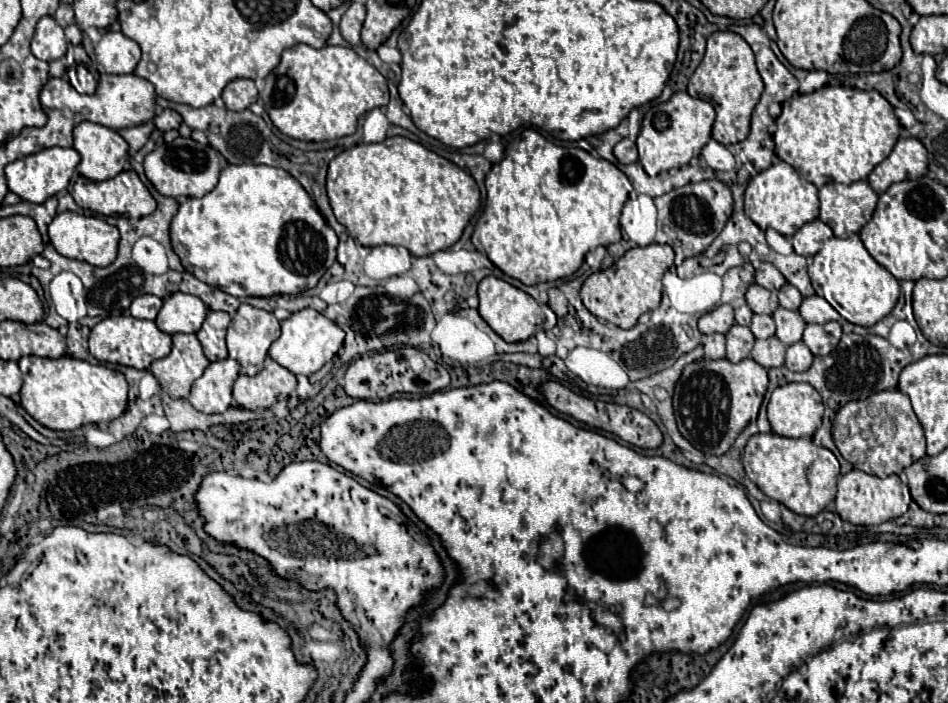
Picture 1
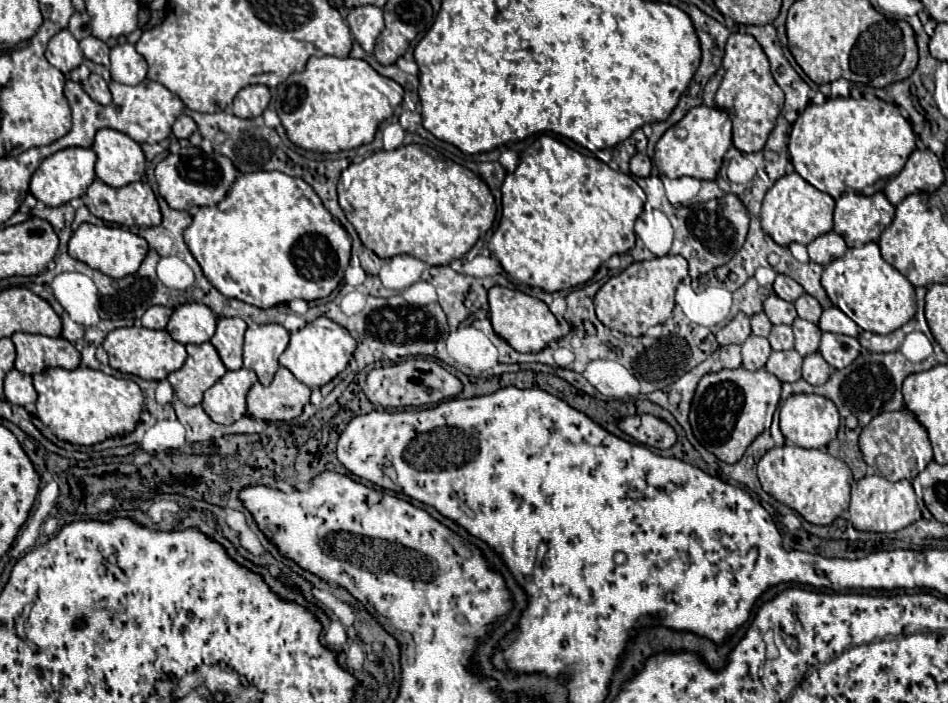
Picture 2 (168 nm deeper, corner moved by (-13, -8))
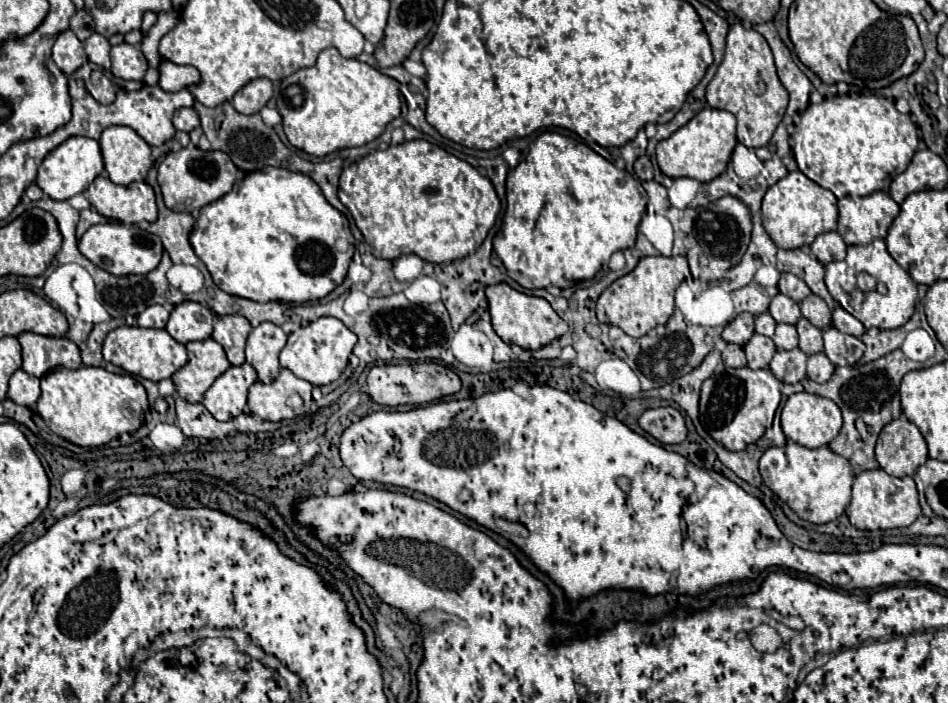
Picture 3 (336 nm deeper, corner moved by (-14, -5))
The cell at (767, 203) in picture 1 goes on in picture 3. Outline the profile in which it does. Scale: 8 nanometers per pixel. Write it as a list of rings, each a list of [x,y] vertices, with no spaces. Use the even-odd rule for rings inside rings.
[[[792,171],[772,185],[762,201],[762,225],[780,249],[810,245],[820,233],[834,231],[838,221],[838,201],[832,191],[808,179],[802,171]]]

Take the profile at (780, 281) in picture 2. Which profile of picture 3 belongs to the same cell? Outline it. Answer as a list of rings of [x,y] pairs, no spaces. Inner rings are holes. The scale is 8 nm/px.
[[[782,273],[782,275],[780,275],[778,289],[780,289],[780,293],[788,295],[788,297],[794,299],[796,303],[800,303],[802,299],[806,299],[806,297],[812,293],[810,287],[808,287],[800,277],[796,277],[796,275],[792,275],[792,273]]]

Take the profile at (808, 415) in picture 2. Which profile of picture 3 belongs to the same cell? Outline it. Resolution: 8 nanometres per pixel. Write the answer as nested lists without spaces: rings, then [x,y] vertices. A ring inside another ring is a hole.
[[[794,393],[788,397],[781,412],[781,427],[784,435],[792,439],[794,443],[808,447],[808,449],[818,449],[828,445],[842,427],[842,413],[838,405],[826,397],[812,395],[812,393]]]

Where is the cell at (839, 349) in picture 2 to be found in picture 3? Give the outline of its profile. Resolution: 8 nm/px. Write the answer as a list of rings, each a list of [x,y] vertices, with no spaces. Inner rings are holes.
[[[828,327],[824,331],[824,353],[828,355],[828,359],[834,365],[854,365],[854,363],[858,363],[864,349],[866,349],[864,343],[854,335],[840,333],[834,327]]]

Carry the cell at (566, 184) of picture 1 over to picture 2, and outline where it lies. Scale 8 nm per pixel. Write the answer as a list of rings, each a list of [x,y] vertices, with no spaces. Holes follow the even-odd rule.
[[[541,134],[521,152],[521,162],[515,172],[505,176],[501,192],[501,220],[488,247],[517,284],[537,286],[545,292],[571,290],[585,284],[593,278],[601,262],[609,260],[613,254],[631,250],[635,246],[633,224],[645,204],[645,192],[633,176],[611,170],[605,162],[583,156],[547,134]]]

